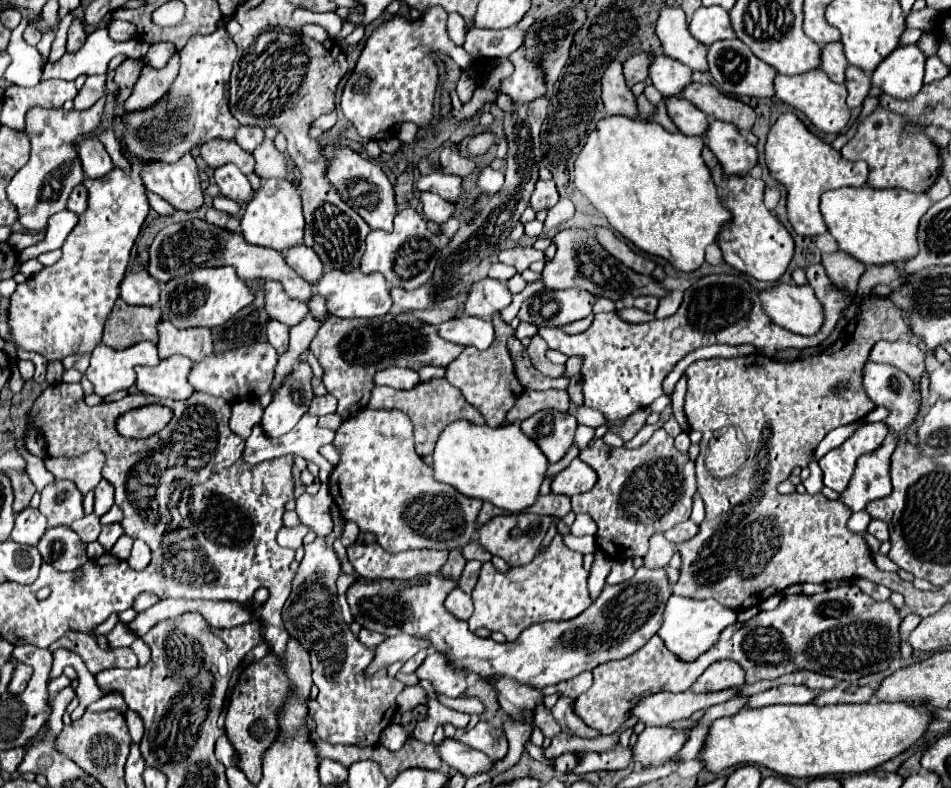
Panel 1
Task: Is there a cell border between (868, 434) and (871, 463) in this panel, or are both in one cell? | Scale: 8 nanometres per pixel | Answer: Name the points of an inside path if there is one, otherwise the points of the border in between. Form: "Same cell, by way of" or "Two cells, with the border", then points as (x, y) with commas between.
Two cells, with the border (840, 493), (848, 489), (857, 466), (857, 461), (862, 456), (878, 450), (890, 432)

